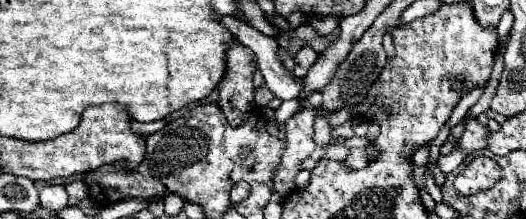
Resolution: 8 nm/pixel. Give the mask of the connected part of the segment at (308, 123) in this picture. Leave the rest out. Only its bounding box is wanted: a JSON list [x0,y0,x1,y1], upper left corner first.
[274,106,316,198]

